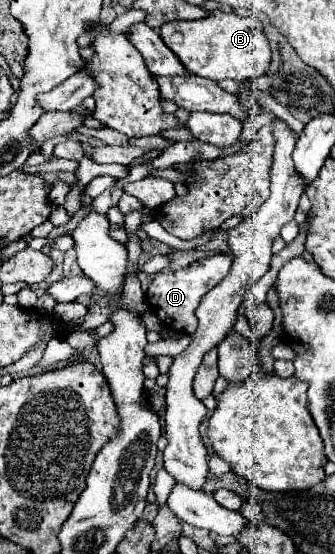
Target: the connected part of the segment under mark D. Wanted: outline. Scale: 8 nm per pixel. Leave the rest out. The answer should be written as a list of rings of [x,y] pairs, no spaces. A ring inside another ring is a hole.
[[[214,254],[214,256],[206,256],[202,260],[196,260],[196,262],[188,264],[186,268],[156,274],[156,278],[152,280],[152,284],[146,292],[150,310],[166,324],[166,328],[172,328],[180,334],[194,334],[194,330],[198,326],[198,318],[194,312],[196,312],[202,296],[208,290],[212,290],[212,286],[216,286],[230,272],[232,258],[234,258],[232,254]]]

